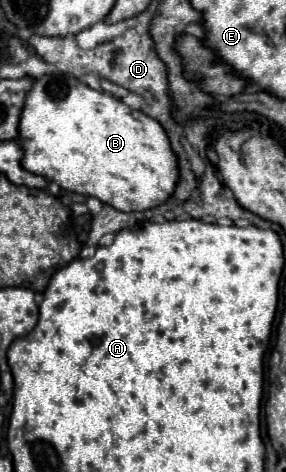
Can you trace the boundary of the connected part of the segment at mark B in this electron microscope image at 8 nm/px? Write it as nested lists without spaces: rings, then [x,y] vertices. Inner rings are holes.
[[[48,74],[48,76],[42,76],[38,80],[32,82],[32,88],[28,90],[26,94],[26,100],[24,100],[24,108],[22,108],[22,114],[20,114],[20,124],[18,124],[18,138],[16,142],[22,146],[22,168],[36,174],[36,176],[42,176],[50,182],[56,182],[60,188],[64,190],[72,190],[72,192],[78,192],[78,194],[84,194],[84,196],[96,196],[98,200],[102,200],[104,204],[112,206],[112,208],[120,208],[122,212],[142,212],[142,210],[148,210],[148,208],[156,208],[160,206],[164,200],[168,200],[168,196],[174,192],[174,186],[176,186],[176,180],[178,180],[178,164],[176,164],[176,156],[172,154],[172,148],[170,148],[170,140],[166,136],[166,132],[162,130],[162,126],[146,116],[144,112],[140,110],[132,110],[130,106],[126,106],[122,100],[106,94],[106,92],[98,92],[98,90],[92,90],[90,86],[86,86],[84,82],[76,80],[74,76],[64,76],[64,74]]]

